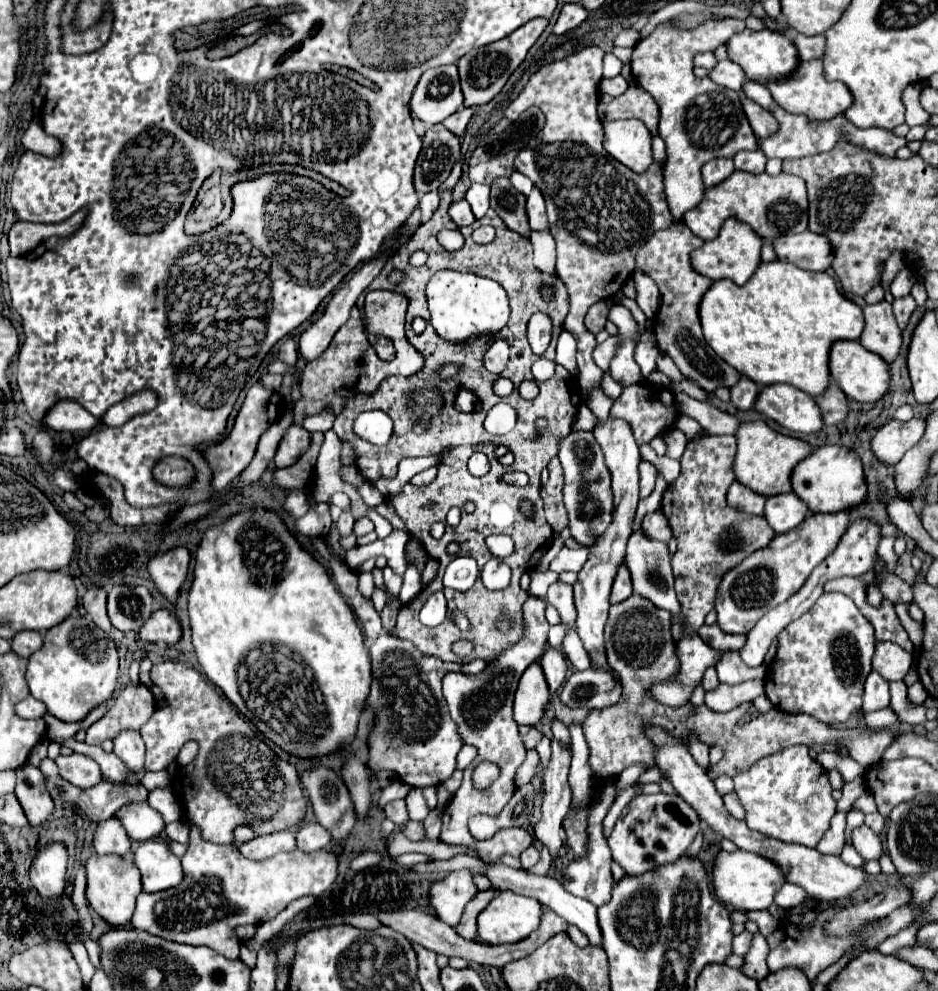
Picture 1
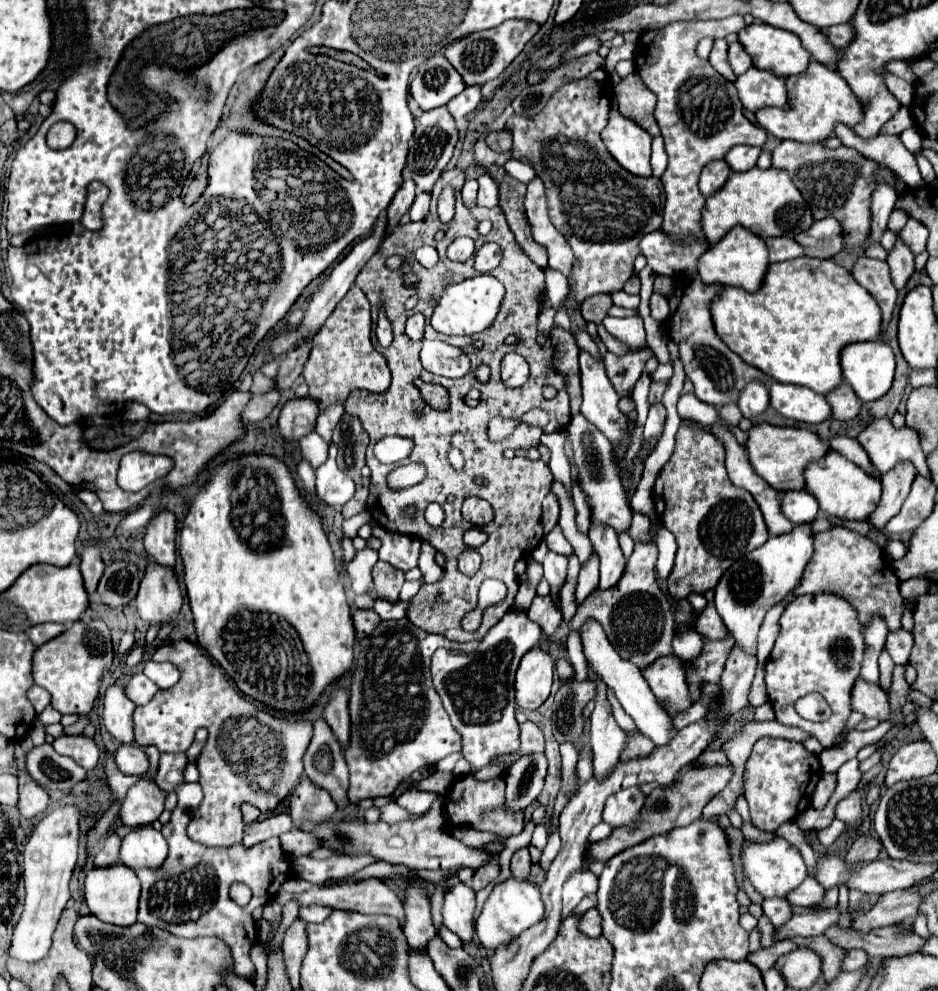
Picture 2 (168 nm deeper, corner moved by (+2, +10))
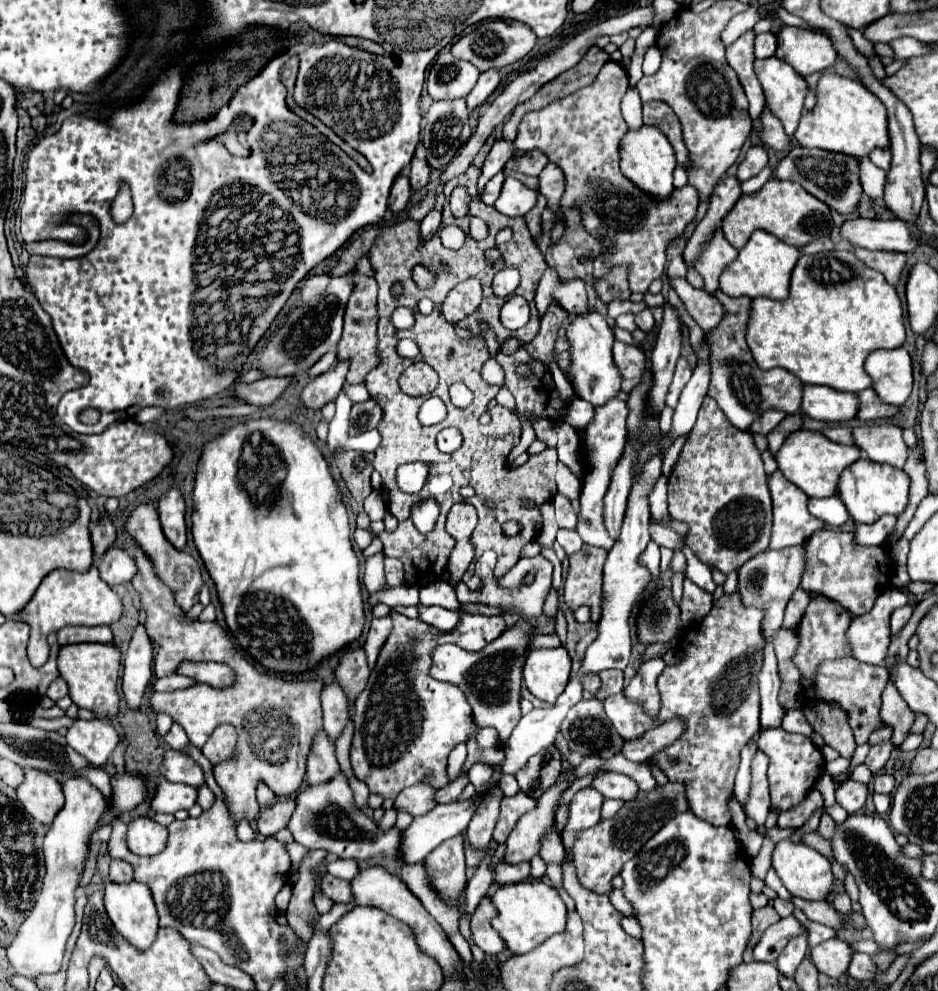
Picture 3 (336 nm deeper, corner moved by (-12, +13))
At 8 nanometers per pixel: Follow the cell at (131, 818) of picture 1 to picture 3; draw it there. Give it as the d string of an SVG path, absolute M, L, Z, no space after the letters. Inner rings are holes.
M162 780L156 788L156 794L150 800L150 814L174 814L176 810L188 810L196 802L196 788L186 784L172 784Z

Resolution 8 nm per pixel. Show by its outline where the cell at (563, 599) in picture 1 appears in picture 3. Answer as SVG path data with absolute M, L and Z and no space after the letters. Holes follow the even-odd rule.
M558 530L558 544L564 548L566 556L576 554L582 548L582 538L578 538L578 532L574 530Z

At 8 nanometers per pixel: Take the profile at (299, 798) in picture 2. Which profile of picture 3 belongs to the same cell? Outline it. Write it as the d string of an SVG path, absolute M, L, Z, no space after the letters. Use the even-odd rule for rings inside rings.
M318 732L318 738L314 738L314 746L308 758L308 772L306 782L308 786L318 786L324 782L330 782L334 774L340 772L340 766L336 762L334 744L328 740L326 732Z

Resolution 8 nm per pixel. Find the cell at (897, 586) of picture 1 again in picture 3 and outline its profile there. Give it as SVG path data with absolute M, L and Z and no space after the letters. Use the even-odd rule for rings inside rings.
M778 470L768 476L768 488L774 502L772 550L804 544L816 530L824 528L824 522L808 512L808 496L790 484Z

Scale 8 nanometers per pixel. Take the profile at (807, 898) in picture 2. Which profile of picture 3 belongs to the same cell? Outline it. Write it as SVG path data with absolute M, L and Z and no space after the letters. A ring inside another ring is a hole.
M846 892L834 894L834 908L836 908L840 914L844 914L844 916L848 916L848 914L852 912L852 910L850 910L850 898L848 898Z

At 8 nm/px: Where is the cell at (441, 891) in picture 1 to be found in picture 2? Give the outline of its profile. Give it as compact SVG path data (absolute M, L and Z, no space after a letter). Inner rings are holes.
M458 883L454 885L444 899L442 915L444 915L444 925L456 933L462 943L470 943L474 939L474 911L476 911L476 895L474 891Z

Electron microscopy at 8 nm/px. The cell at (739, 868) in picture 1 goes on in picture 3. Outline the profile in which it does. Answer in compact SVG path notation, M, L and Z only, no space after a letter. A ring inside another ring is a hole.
M782 840L772 852L772 868L776 870L778 878L786 886L786 890L798 898L824 900L826 894L832 890L834 876L830 870L830 862L820 852L816 852L814 848L810 848L802 842L796 844L792 840Z

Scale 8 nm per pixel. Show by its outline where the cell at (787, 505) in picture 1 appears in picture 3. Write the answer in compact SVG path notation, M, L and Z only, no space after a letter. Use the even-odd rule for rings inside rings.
M828 496L828 498L810 498L808 502L808 510L810 514L814 514L816 518L824 520L828 526L838 528L842 526L850 514L846 510L846 506L842 504L842 500L838 496Z

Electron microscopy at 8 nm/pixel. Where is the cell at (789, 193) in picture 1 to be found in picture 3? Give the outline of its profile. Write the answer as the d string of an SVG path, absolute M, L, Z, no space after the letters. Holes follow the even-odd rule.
M772 178L758 192L744 194L742 198L738 198L734 208L726 214L726 218L722 218L722 232L736 250L740 250L748 242L754 230L766 230L778 240L798 248L812 240L830 236L832 216L830 208L818 198L814 198L810 192L806 192L802 186L798 186L798 182L780 182L778 178Z

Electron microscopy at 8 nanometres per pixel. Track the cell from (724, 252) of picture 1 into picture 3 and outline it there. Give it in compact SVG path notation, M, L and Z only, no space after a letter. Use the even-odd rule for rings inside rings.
M754 230L748 244L738 252L738 258L722 270L720 290L728 296L748 296L748 298L766 296L772 300L784 300L788 296L790 272L798 258L800 254L794 246L780 242L778 238L774 238L774 234Z

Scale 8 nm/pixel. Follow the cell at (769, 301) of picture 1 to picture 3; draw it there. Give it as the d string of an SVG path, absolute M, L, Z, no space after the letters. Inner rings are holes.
M840 250L800 256L792 270L788 298L754 298L746 324L746 344L750 346L754 360L762 370L784 368L804 384L822 384L854 394L870 386L870 376L864 372L866 356L878 348L898 348L904 344L904 338L906 330L896 290L882 278L882 274L862 266L852 252Z

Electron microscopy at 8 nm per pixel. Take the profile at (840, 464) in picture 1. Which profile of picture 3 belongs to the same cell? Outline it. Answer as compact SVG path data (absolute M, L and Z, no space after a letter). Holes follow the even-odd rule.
M864 458L864 460L856 460L840 474L836 494L840 496L840 500L844 502L844 506L848 508L850 516L856 522L870 524L876 522L882 514L894 514L894 516L902 514L908 498L908 488L910 488L910 480L906 478L904 470L894 470L892 466L870 462L868 458Z

